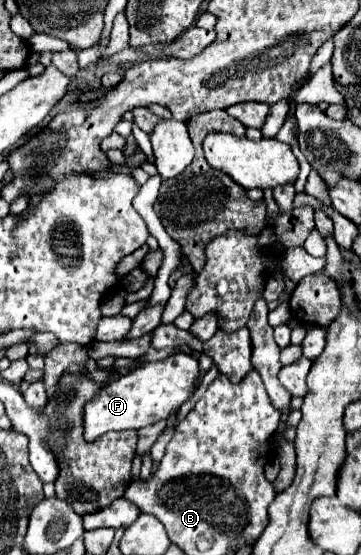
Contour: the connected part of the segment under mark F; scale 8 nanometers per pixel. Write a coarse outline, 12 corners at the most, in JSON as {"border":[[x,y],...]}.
{"border":[[173,354],[85,406],[85,440],[169,420],[197,390],[199,360]]}

